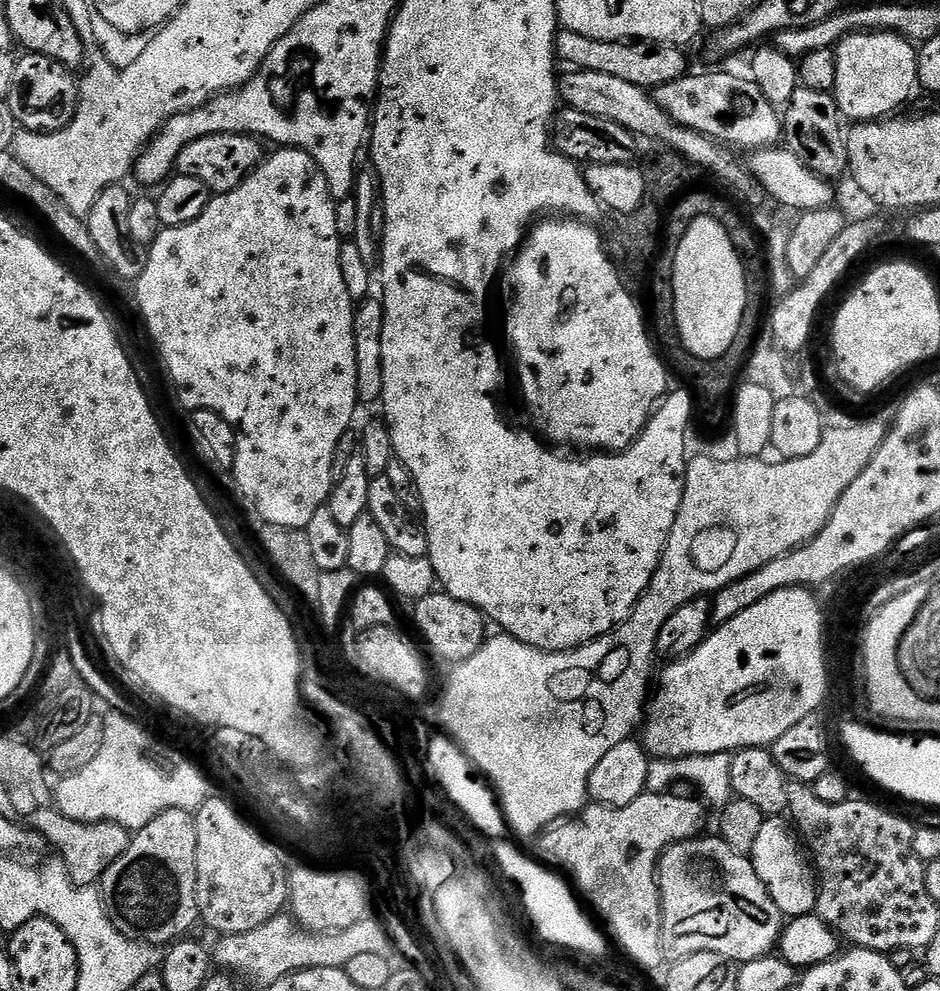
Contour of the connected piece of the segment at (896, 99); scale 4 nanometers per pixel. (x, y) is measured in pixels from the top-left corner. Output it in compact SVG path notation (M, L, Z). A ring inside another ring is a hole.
M855 32L836 45L836 86L834 95L841 117L848 122L882 120L899 113L904 103L918 88L916 69L917 49L911 40L905 40L896 32Z

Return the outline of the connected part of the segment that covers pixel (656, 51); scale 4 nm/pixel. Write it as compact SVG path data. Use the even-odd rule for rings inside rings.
M561 27L556 33L556 59L564 60L573 69L581 72L611 74L613 78L622 78L622 82L634 82L634 86L645 90L655 90L666 82L674 82L689 75L685 49L675 44L657 44L647 40L625 42L622 40L599 40L586 38L586 34L574 34L574 30Z

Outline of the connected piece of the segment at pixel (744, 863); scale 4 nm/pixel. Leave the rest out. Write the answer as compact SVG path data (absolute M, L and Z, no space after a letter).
M701 834L690 840L679 840L677 844L672 844L660 855L660 866L658 869L660 909L662 910L662 926L660 930L667 955L672 958L679 958L682 956L689 956L690 954L698 954L699 952L713 952L714 954L722 954L728 960L737 962L756 960L760 956L769 955L780 943L780 934L783 932L786 923L784 913L778 910L774 898L770 898L766 886L758 878L758 874L754 870L751 859L742 854L738 854L734 850L730 850L730 846L726 846L726 842L720 839L719 835L708 835L709 834Z

